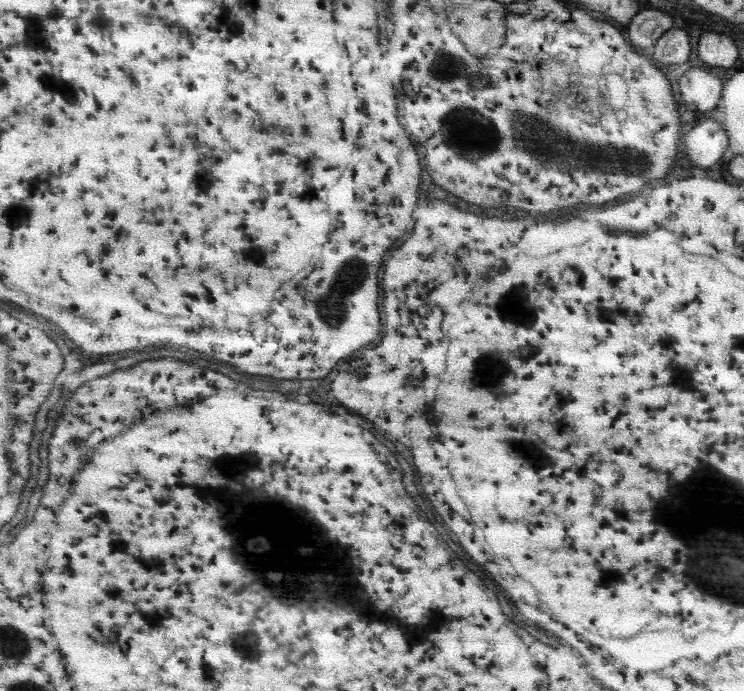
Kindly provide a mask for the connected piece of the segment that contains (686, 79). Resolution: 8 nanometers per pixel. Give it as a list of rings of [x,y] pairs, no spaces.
[[[689,68],[679,82],[680,93],[687,109],[707,112],[715,108],[721,96],[721,84],[723,80],[713,74],[713,70]]]

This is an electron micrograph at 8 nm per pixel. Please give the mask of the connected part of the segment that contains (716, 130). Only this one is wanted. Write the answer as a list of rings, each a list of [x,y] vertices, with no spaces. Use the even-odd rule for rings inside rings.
[[[703,120],[684,133],[683,157],[697,168],[709,168],[727,149],[727,133],[716,120]]]

